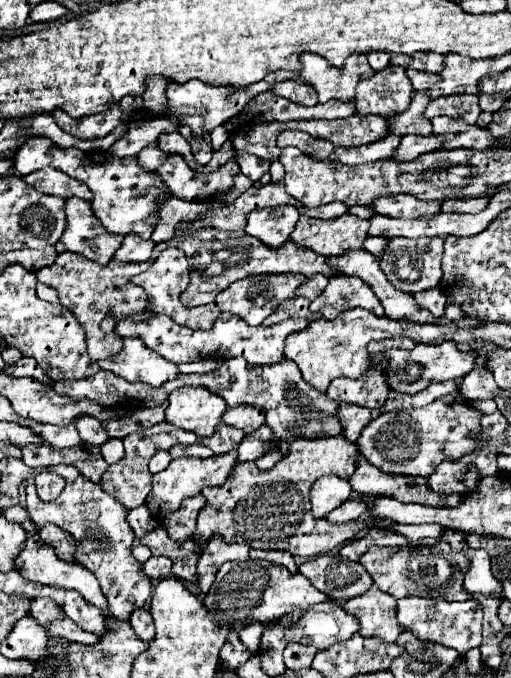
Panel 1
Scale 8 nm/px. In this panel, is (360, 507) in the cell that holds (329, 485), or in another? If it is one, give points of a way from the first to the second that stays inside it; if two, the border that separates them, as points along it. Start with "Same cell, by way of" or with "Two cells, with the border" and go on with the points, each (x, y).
Two cells, with the border (325, 518), (325, 516), (330, 511), (333, 511), (334, 509), (336, 509), (336, 507), (340, 507), (342, 503), (347, 502), (347, 500), (353, 496)

